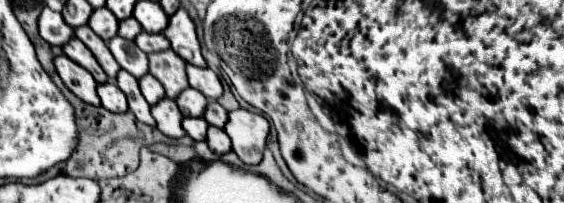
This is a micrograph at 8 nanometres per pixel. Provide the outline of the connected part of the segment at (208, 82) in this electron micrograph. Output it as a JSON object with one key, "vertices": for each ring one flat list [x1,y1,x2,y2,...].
{"vertices":[[186,64,186,72,188,72,190,86,196,88,196,90,200,90,206,98,216,100,216,98,222,96,222,84,220,84,220,78,216,76,214,70]]}

